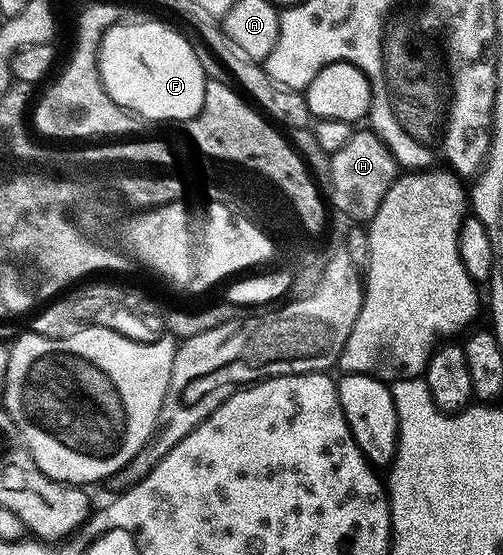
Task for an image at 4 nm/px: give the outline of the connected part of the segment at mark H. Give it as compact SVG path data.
M356 131L355 136L349 140L348 145L342 150L337 150L330 157L331 160L331 196L329 192L329 204L332 209L335 208L343 216L348 216L356 225L367 226L374 220L376 214L381 210L381 202L389 194L389 190L395 185L401 169L395 162L395 156L385 146L385 142L379 136L378 131L371 132Z

